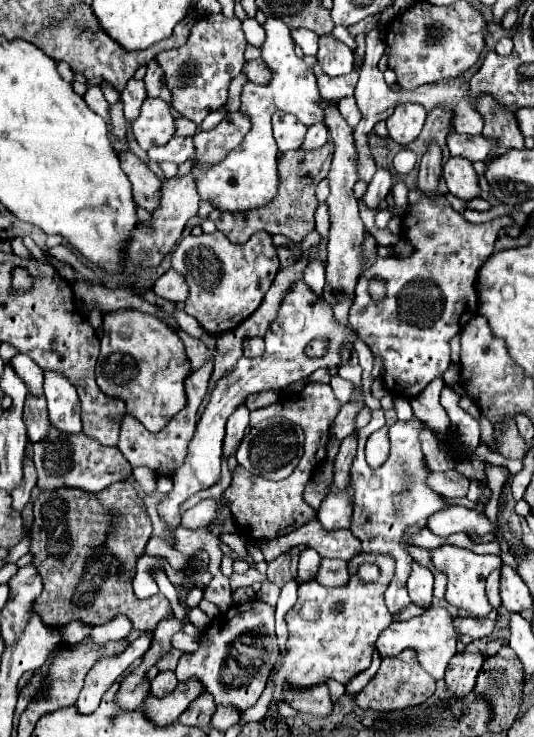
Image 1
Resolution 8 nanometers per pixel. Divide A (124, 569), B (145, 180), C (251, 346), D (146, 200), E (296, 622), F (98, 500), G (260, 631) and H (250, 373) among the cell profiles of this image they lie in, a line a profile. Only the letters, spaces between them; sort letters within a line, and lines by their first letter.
A F
B D
C
E
G
H

